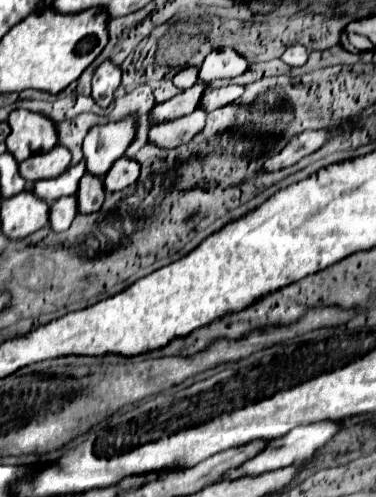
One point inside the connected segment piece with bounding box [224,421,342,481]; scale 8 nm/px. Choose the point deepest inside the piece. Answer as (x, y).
(299, 445)

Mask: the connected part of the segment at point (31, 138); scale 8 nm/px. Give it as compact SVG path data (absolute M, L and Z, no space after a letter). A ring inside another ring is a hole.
M14 109L8 123L12 127L12 133L6 139L6 147L18 163L30 155L50 151L54 145L58 145L56 123L44 113Z

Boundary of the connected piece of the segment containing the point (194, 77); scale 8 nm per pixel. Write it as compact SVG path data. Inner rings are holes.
M184 67L184 69L180 69L180 71L174 75L174 79L172 79L172 83L174 83L180 91L190 89L196 81L198 81L198 67Z

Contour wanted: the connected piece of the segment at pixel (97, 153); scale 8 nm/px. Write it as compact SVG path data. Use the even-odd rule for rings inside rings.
M128 115L120 121L90 127L84 139L84 159L88 173L104 177L112 163L124 157L126 149L136 137L136 129L138 129L136 115Z

